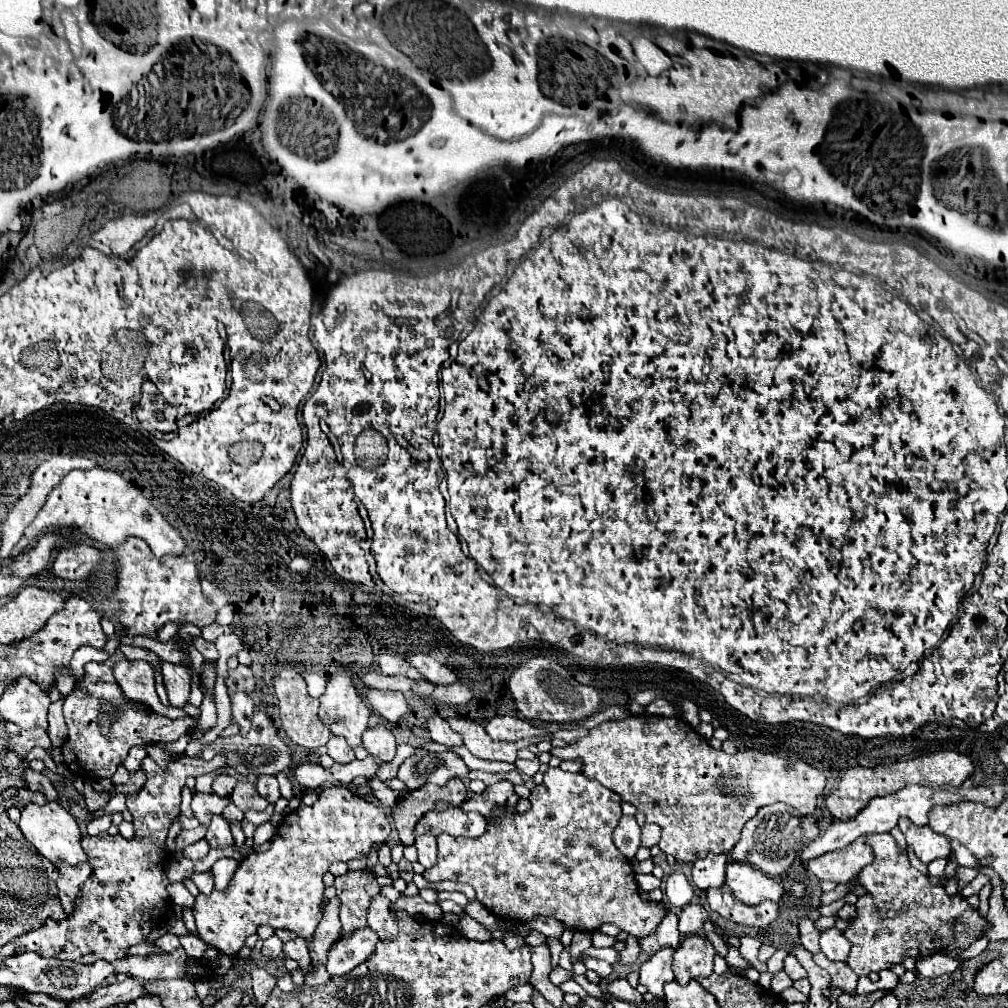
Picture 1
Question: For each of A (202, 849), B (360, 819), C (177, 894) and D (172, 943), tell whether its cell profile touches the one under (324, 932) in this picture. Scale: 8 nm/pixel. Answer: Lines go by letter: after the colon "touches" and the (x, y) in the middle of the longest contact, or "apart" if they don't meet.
A: apart
B: touches (318, 923)
C: apart
D: apart

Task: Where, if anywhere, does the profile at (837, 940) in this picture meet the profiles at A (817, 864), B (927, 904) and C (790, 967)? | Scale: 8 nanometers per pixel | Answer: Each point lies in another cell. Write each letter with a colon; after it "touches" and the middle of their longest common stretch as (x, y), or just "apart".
A: apart
B: touches (851, 944)
C: apart

